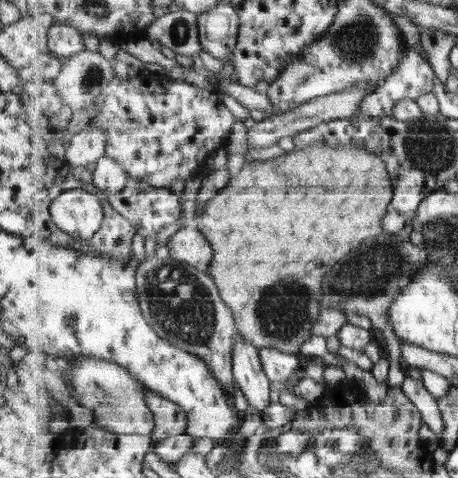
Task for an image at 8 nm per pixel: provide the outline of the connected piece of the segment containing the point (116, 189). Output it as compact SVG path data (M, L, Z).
M104 156L93 173L92 183L108 198L119 194L128 185L129 175L124 168L112 158Z

